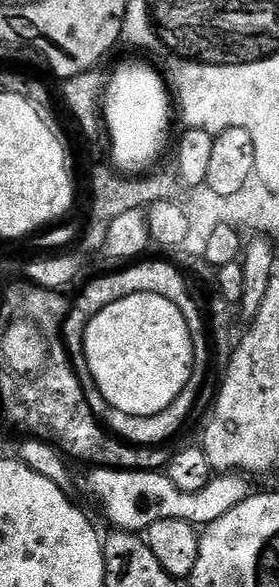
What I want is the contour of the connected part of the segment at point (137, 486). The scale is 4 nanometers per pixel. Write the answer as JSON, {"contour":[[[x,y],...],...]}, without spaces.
{"contour":[[[95,468],[87,478],[87,490],[99,501],[103,514],[116,531],[143,532],[157,520],[181,519],[194,526],[208,526],[251,492],[248,479],[235,472],[215,477],[195,493],[181,492],[166,473],[157,470],[112,470]]]}

